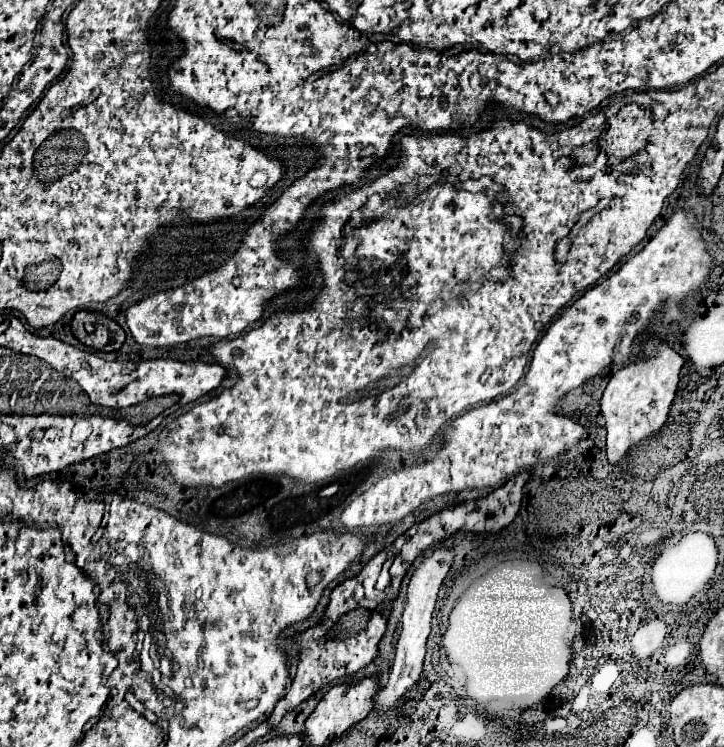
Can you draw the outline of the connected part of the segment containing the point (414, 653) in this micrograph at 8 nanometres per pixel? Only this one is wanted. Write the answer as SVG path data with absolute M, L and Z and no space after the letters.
M435 549L433 555L423 559L419 569L411 577L411 583L407 589L407 605L403 611L403 629L399 635L393 669L391 669L389 681L373 697L373 703L375 703L373 711L377 713L379 719L397 705L397 701L403 697L403 693L407 693L419 681L419 677L423 673L423 661L425 661L425 653L427 653L427 637L431 633L431 615L435 611L437 591L451 567L451 561L453 561L453 553L449 549Z

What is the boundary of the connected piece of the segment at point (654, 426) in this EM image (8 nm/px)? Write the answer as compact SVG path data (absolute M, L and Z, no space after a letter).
M655 339L647 341L643 349L645 357L617 371L611 377L601 399L601 413L607 427L607 459L611 465L621 463L633 445L639 445L643 439L653 437L657 431L661 431L661 427L667 423L679 387L685 359L669 345L663 345Z

